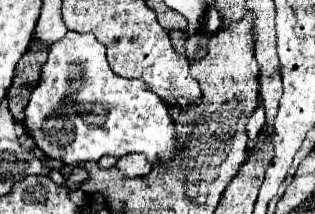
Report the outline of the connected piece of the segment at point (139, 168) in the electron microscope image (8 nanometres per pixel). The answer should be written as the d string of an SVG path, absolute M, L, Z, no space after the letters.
M127 154L127 156L119 158L119 160L117 160L117 168L119 168L119 172L121 172L123 176L127 176L127 178L143 176L143 174L147 174L147 172L151 170L151 166L147 164L145 156L141 156L141 154Z

